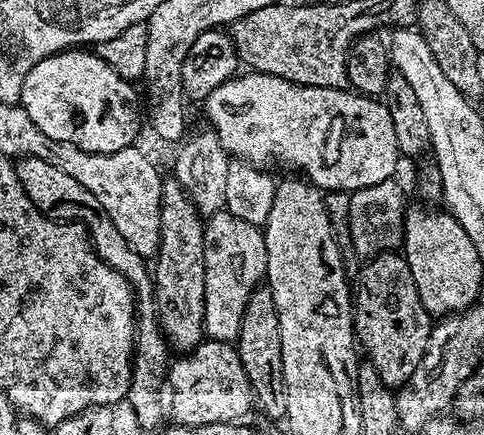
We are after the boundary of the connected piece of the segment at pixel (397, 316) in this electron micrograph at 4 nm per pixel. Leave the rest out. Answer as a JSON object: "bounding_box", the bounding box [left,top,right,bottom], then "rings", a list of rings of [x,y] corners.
{"bounding_box":[353,250,433,386],"rings":[[[387,250],[374,259],[353,280],[355,334],[362,351],[363,348],[367,351],[366,357],[376,366],[384,382],[390,386],[403,386],[421,366],[430,340],[433,316],[425,310],[413,274],[398,251]]]}

